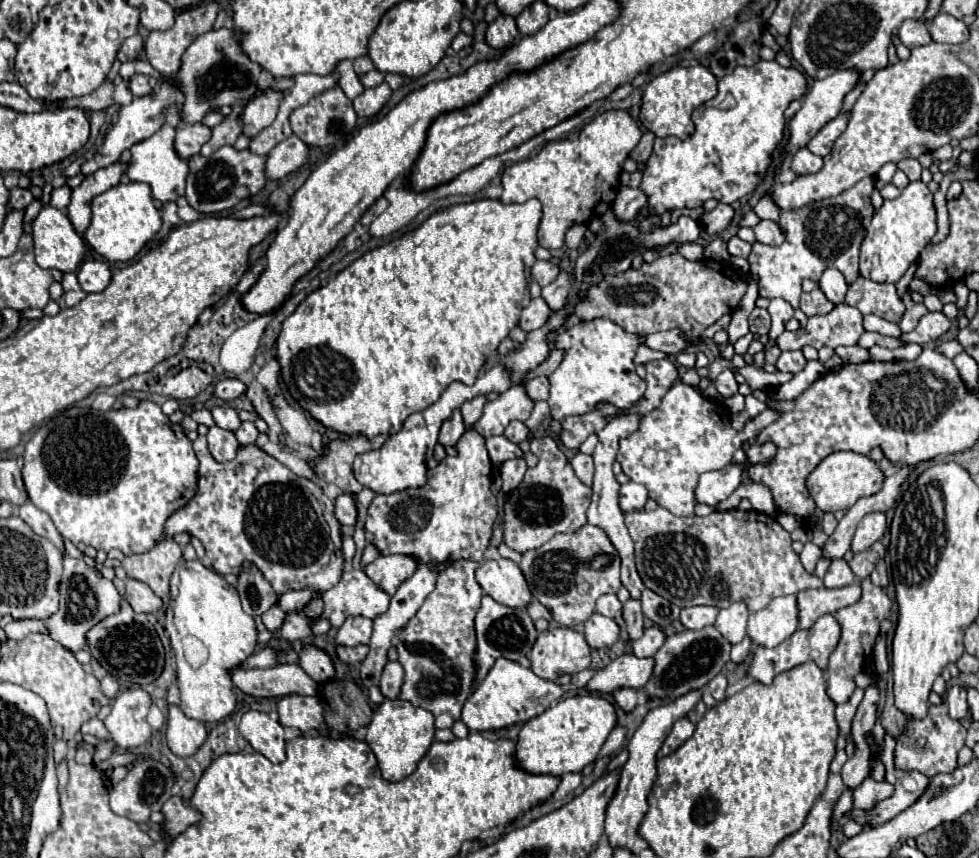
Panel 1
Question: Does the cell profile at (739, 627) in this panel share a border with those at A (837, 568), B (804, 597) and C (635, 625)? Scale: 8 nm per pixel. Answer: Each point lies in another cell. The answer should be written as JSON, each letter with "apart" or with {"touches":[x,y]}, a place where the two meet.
{"A":"apart","B":"apart","C":"apart"}

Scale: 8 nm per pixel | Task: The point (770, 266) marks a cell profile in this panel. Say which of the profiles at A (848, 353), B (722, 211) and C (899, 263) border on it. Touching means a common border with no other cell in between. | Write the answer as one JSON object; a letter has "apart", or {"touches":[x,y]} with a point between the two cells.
{"A":"apart","B":"apart","C":{"touches":[859,249]}}

